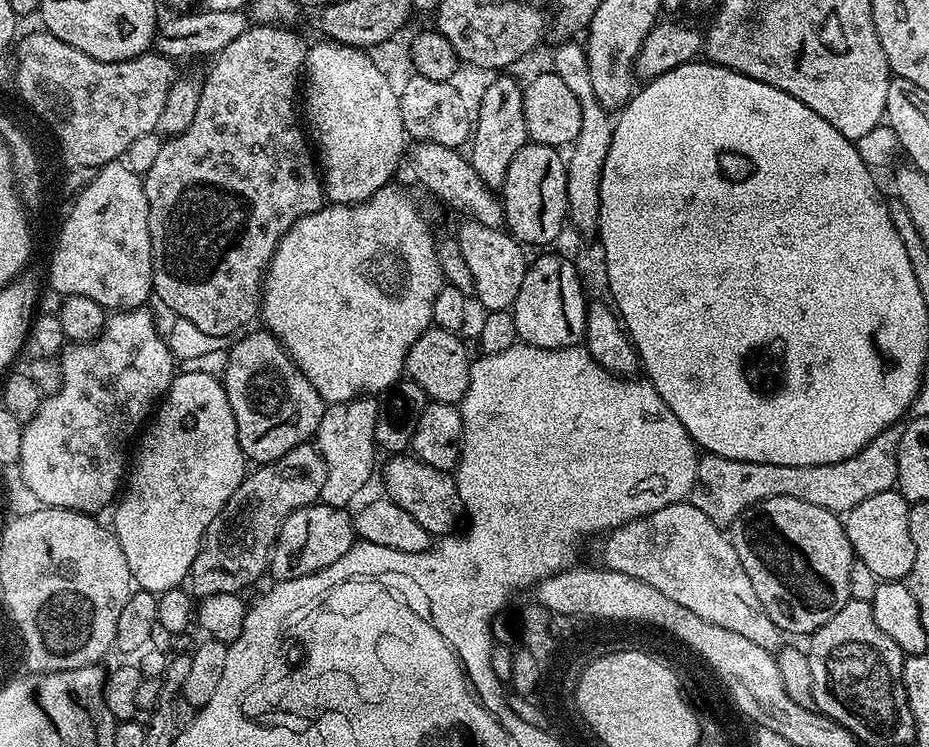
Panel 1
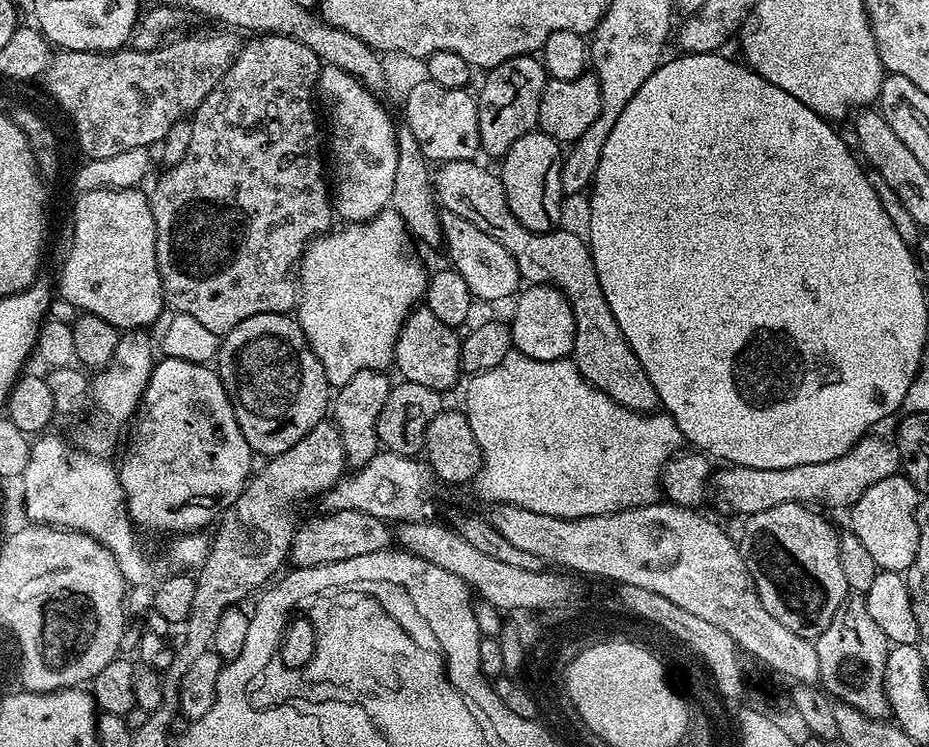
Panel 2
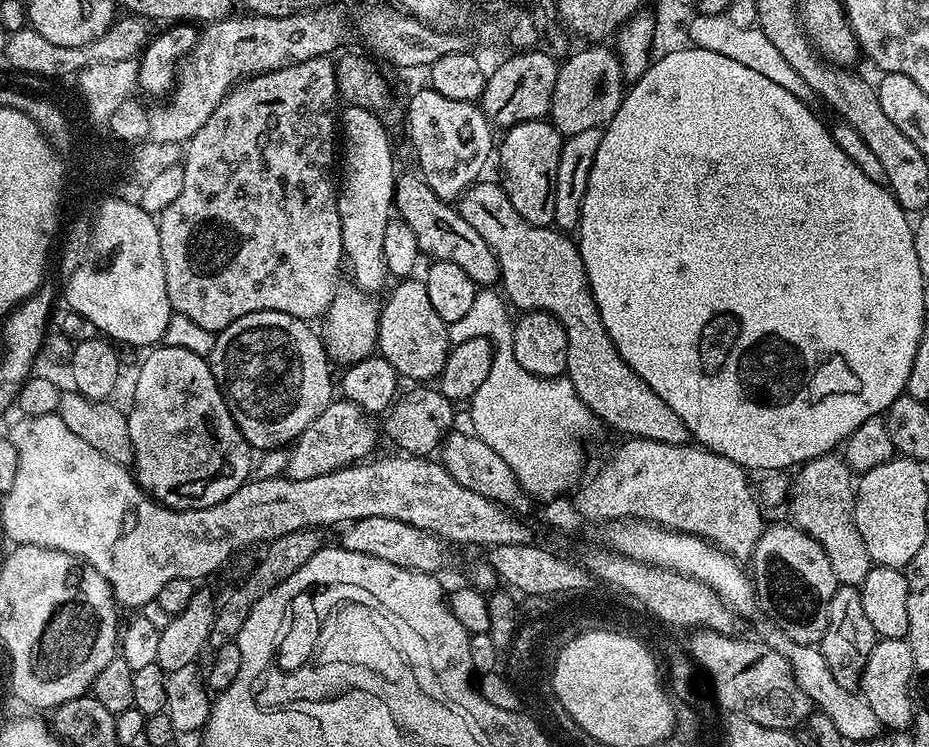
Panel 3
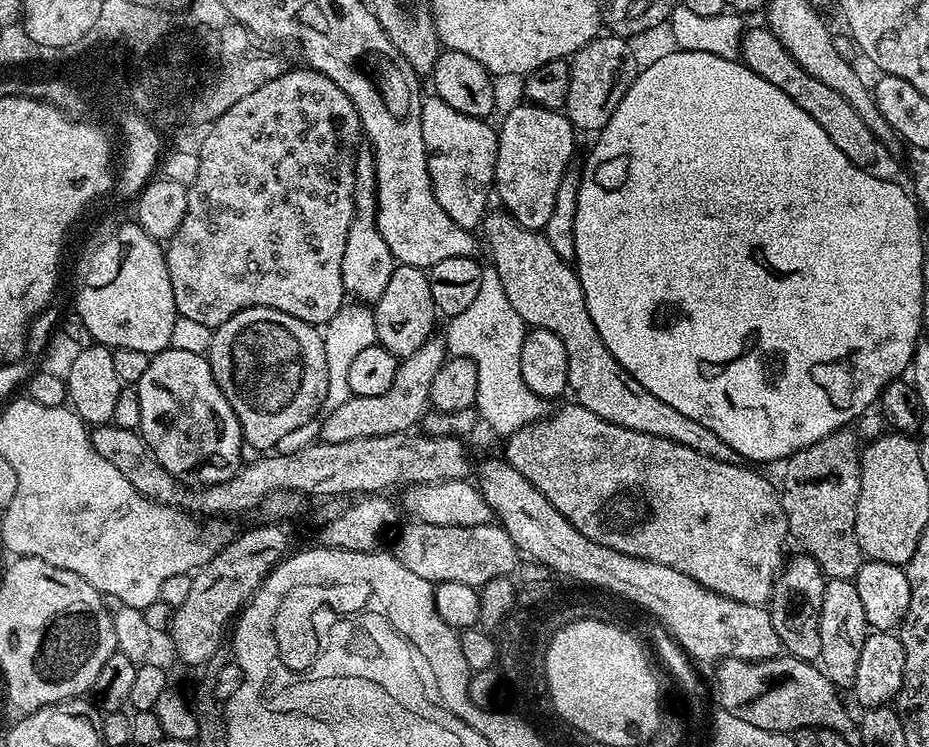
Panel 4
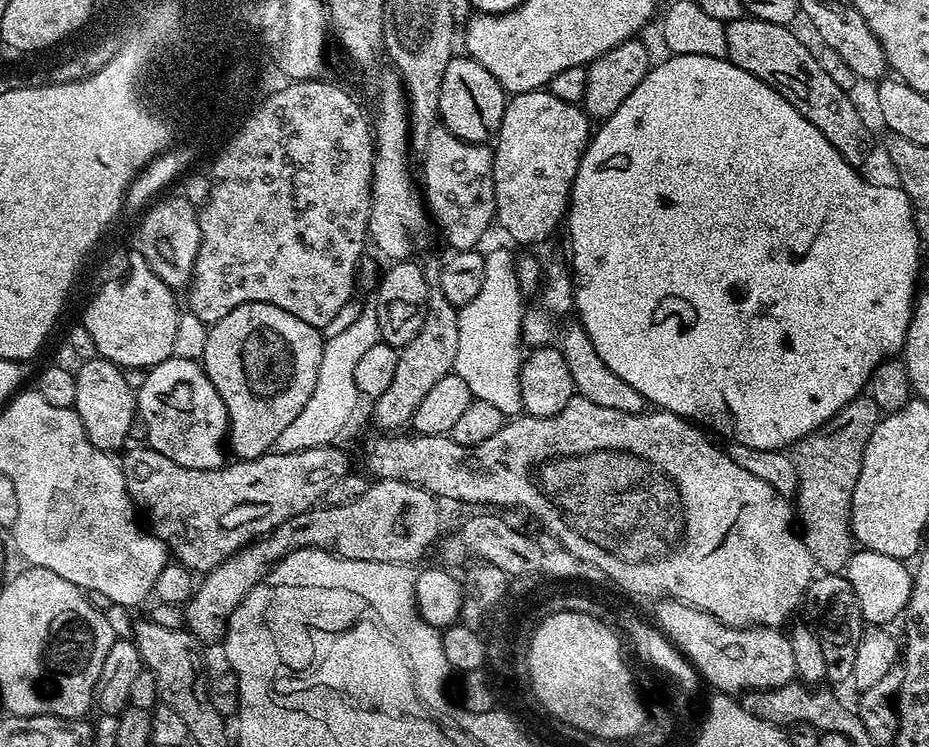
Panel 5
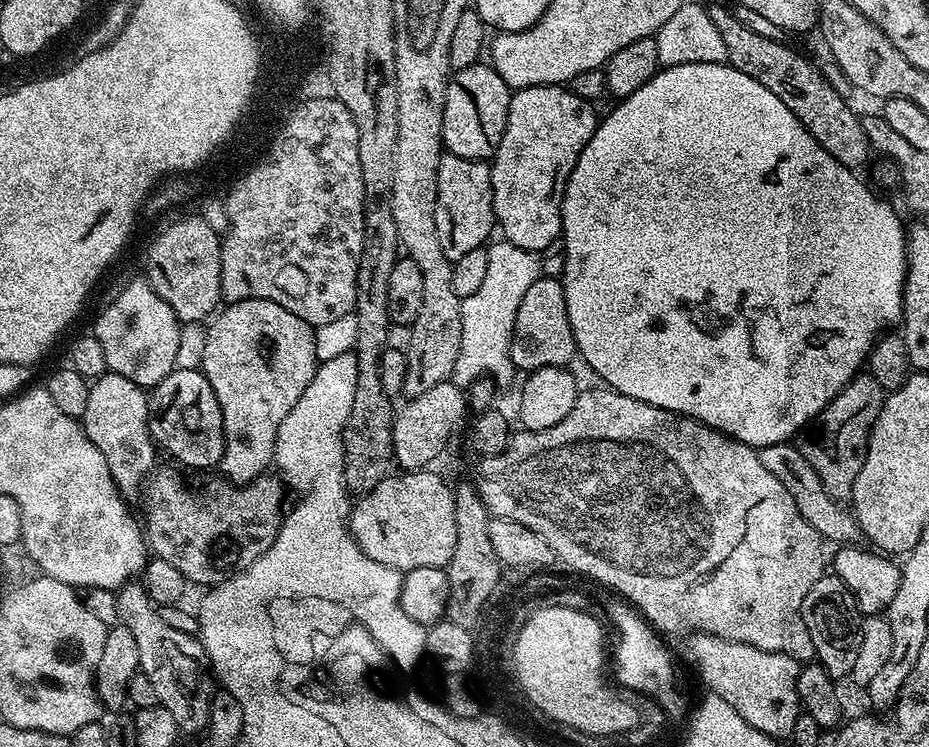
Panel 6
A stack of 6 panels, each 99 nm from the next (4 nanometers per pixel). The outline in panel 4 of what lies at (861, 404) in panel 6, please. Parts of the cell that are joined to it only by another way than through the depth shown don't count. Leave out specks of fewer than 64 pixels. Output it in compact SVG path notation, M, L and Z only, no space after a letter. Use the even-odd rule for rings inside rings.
M855 431L832 432L788 457L784 468L784 488L779 489L786 514L788 535L818 562L825 577L855 581L866 559L856 537L856 507L860 493L860 454Z

